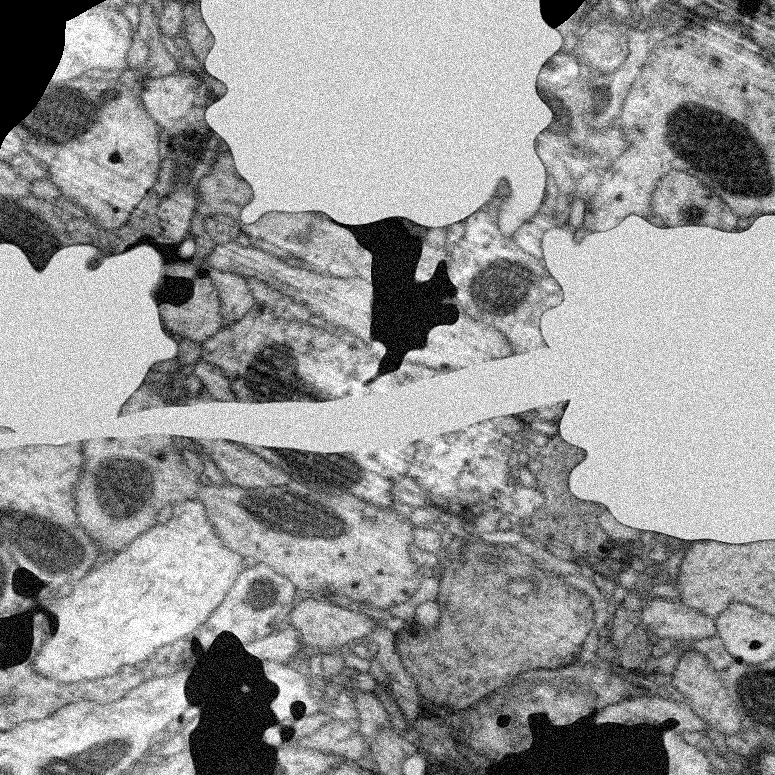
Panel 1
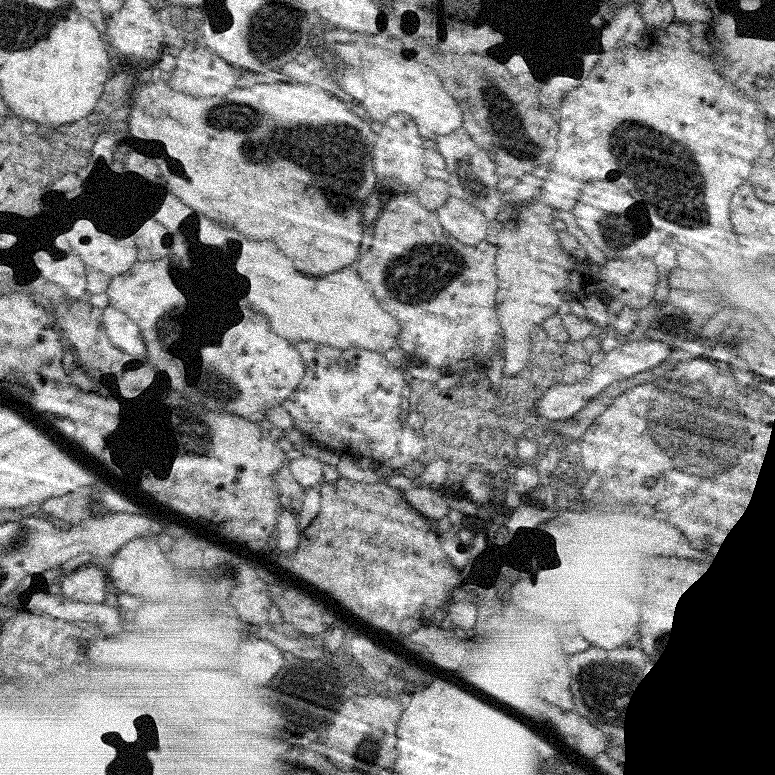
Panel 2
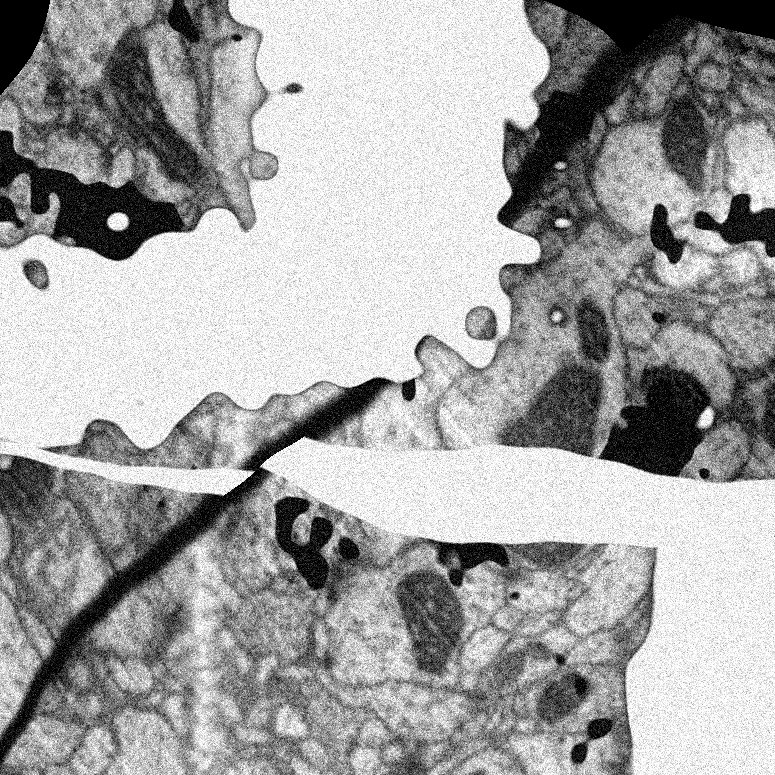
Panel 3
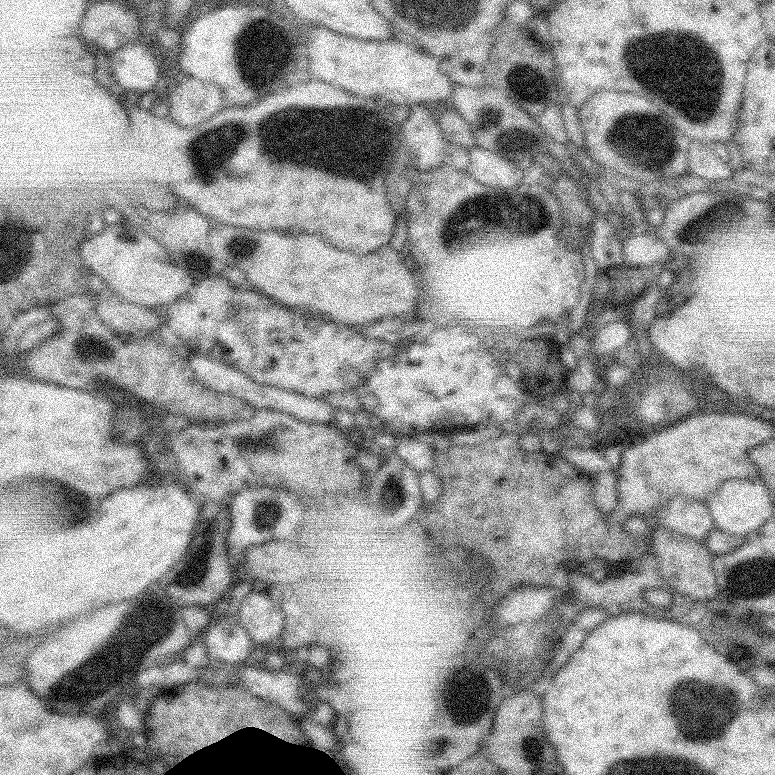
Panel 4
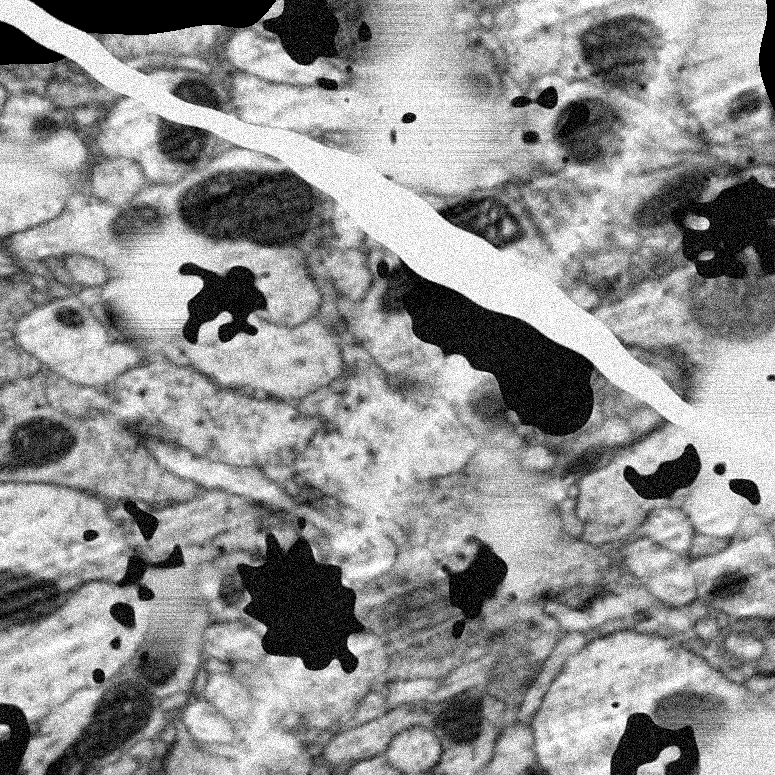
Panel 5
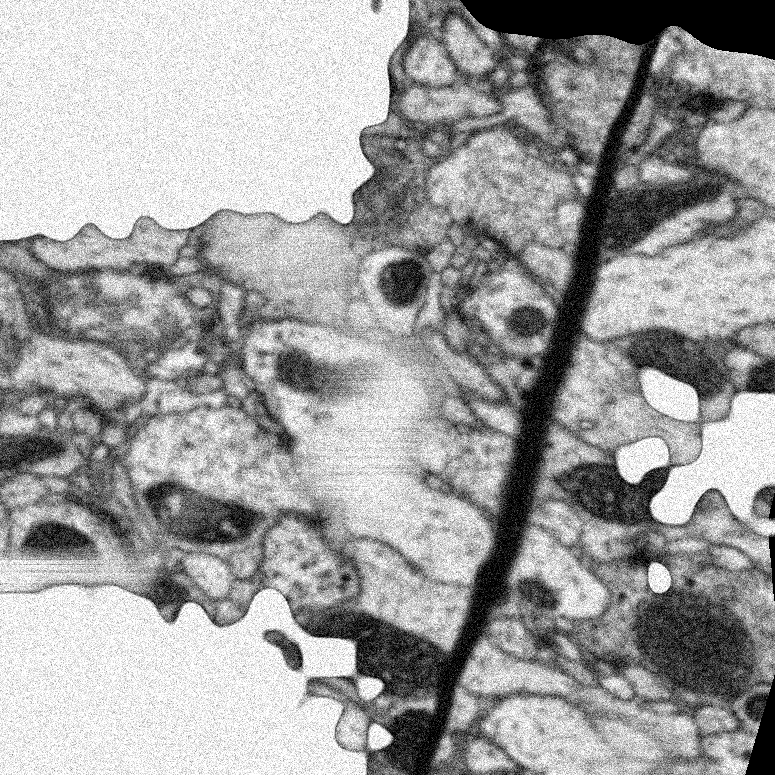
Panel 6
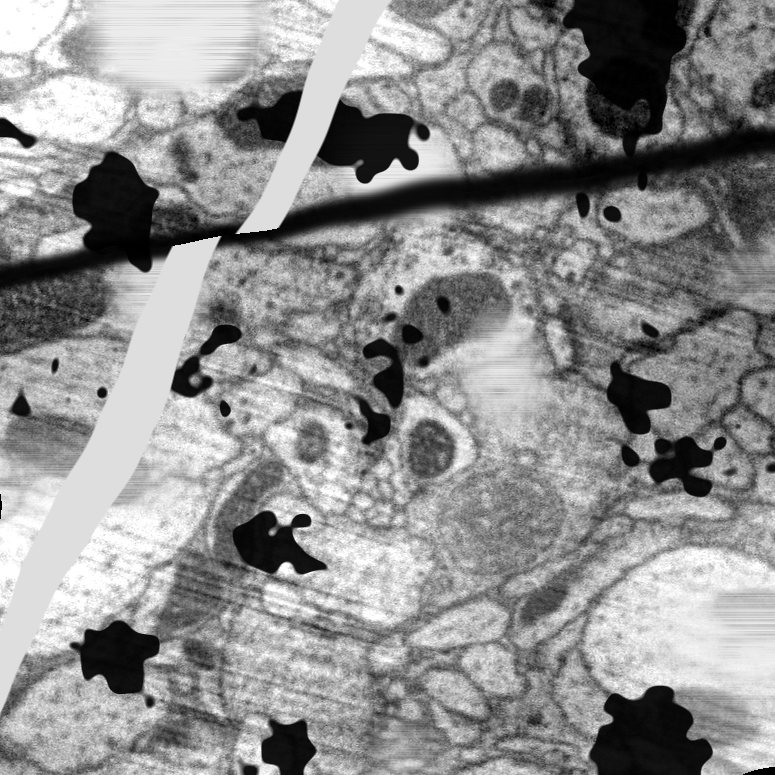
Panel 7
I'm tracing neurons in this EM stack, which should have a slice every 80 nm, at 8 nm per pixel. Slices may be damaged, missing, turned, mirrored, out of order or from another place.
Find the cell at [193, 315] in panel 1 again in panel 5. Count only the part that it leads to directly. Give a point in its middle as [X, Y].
[65, 335]

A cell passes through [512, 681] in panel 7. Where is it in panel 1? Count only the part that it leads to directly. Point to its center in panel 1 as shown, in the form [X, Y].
[395, 757]

